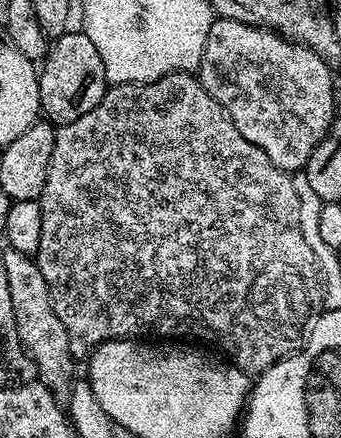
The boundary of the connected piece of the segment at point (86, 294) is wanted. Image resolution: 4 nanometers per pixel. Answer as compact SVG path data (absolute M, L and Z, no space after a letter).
M176 71L173 75L163 75L161 79L156 79L153 83L117 83L109 86L102 101L98 101L98 105L94 109L90 109L90 113L86 113L86 117L78 117L78 121L70 121L65 127L56 127L54 153L50 157L50 169L46 169L46 185L42 185L42 193L38 202L42 209L42 238L38 241L38 249L34 258L38 269L42 269L42 277L46 277L46 285L50 285L50 301L54 305L54 313L58 313L58 321L62 321L62 325L66 325L73 356L87 356L106 339L167 337L172 341L199 341L201 344L211 345L213 348L221 347L225 351L223 354L235 366L248 372L249 376L256 377L260 372L270 369L279 359L296 354L308 342L308 335L314 329L316 318L325 310L324 284L320 277L320 267L316 263L314 249L310 249L310 245L306 245L306 237L302 237L300 198L298 193L294 193L292 175L278 169L278 165L274 165L274 161L270 161L270 157L266 157L266 153L262 153L262 149L258 149L258 145L250 145L250 141L246 141L246 137L242 137L242 133L238 133L234 121L229 119L222 109L222 105L218 105L218 101L214 101L214 97L210 97L210 93L206 93L206 89L195 74Z

